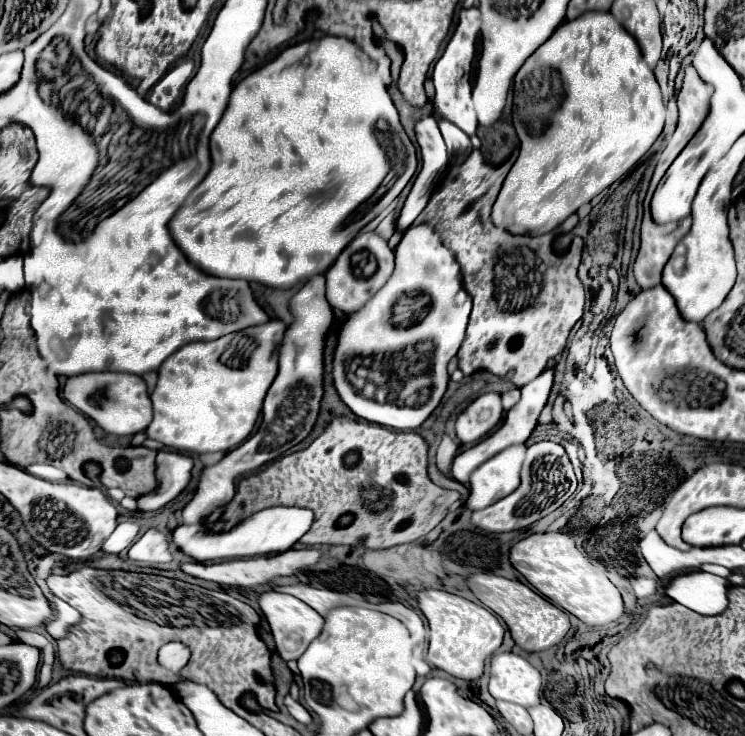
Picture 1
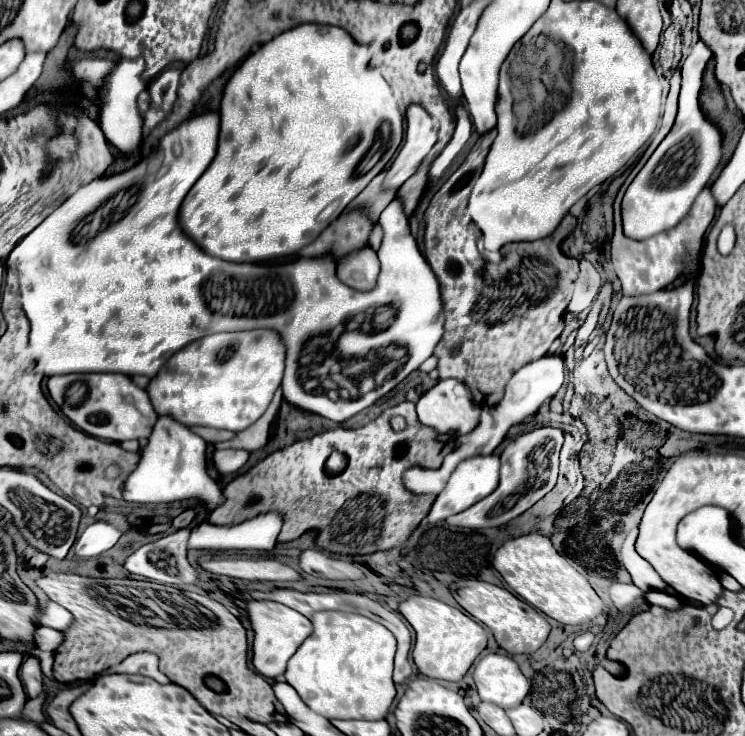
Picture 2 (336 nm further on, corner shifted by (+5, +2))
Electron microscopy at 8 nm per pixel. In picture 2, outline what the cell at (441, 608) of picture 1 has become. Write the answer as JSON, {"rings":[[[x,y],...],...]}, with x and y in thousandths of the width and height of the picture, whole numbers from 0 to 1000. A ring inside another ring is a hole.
{"rings":[[[553,808],[537,819],[534,830],[548,841],[548,846],[558,857],[558,876],[553,893],[561,912],[572,920],[596,923],[596,925],[620,925],[636,895],[652,882],[655,863],[650,849],[636,844],[623,830],[604,825],[588,814]]]}

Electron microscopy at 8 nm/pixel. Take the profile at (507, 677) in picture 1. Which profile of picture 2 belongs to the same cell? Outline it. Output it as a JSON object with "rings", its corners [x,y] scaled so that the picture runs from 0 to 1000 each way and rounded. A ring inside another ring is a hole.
{"rings":[[[671,887],[647,893],[636,906],[636,928],[647,952],[666,955],[674,963],[693,961],[711,942],[711,928],[701,917],[695,901]]]}

